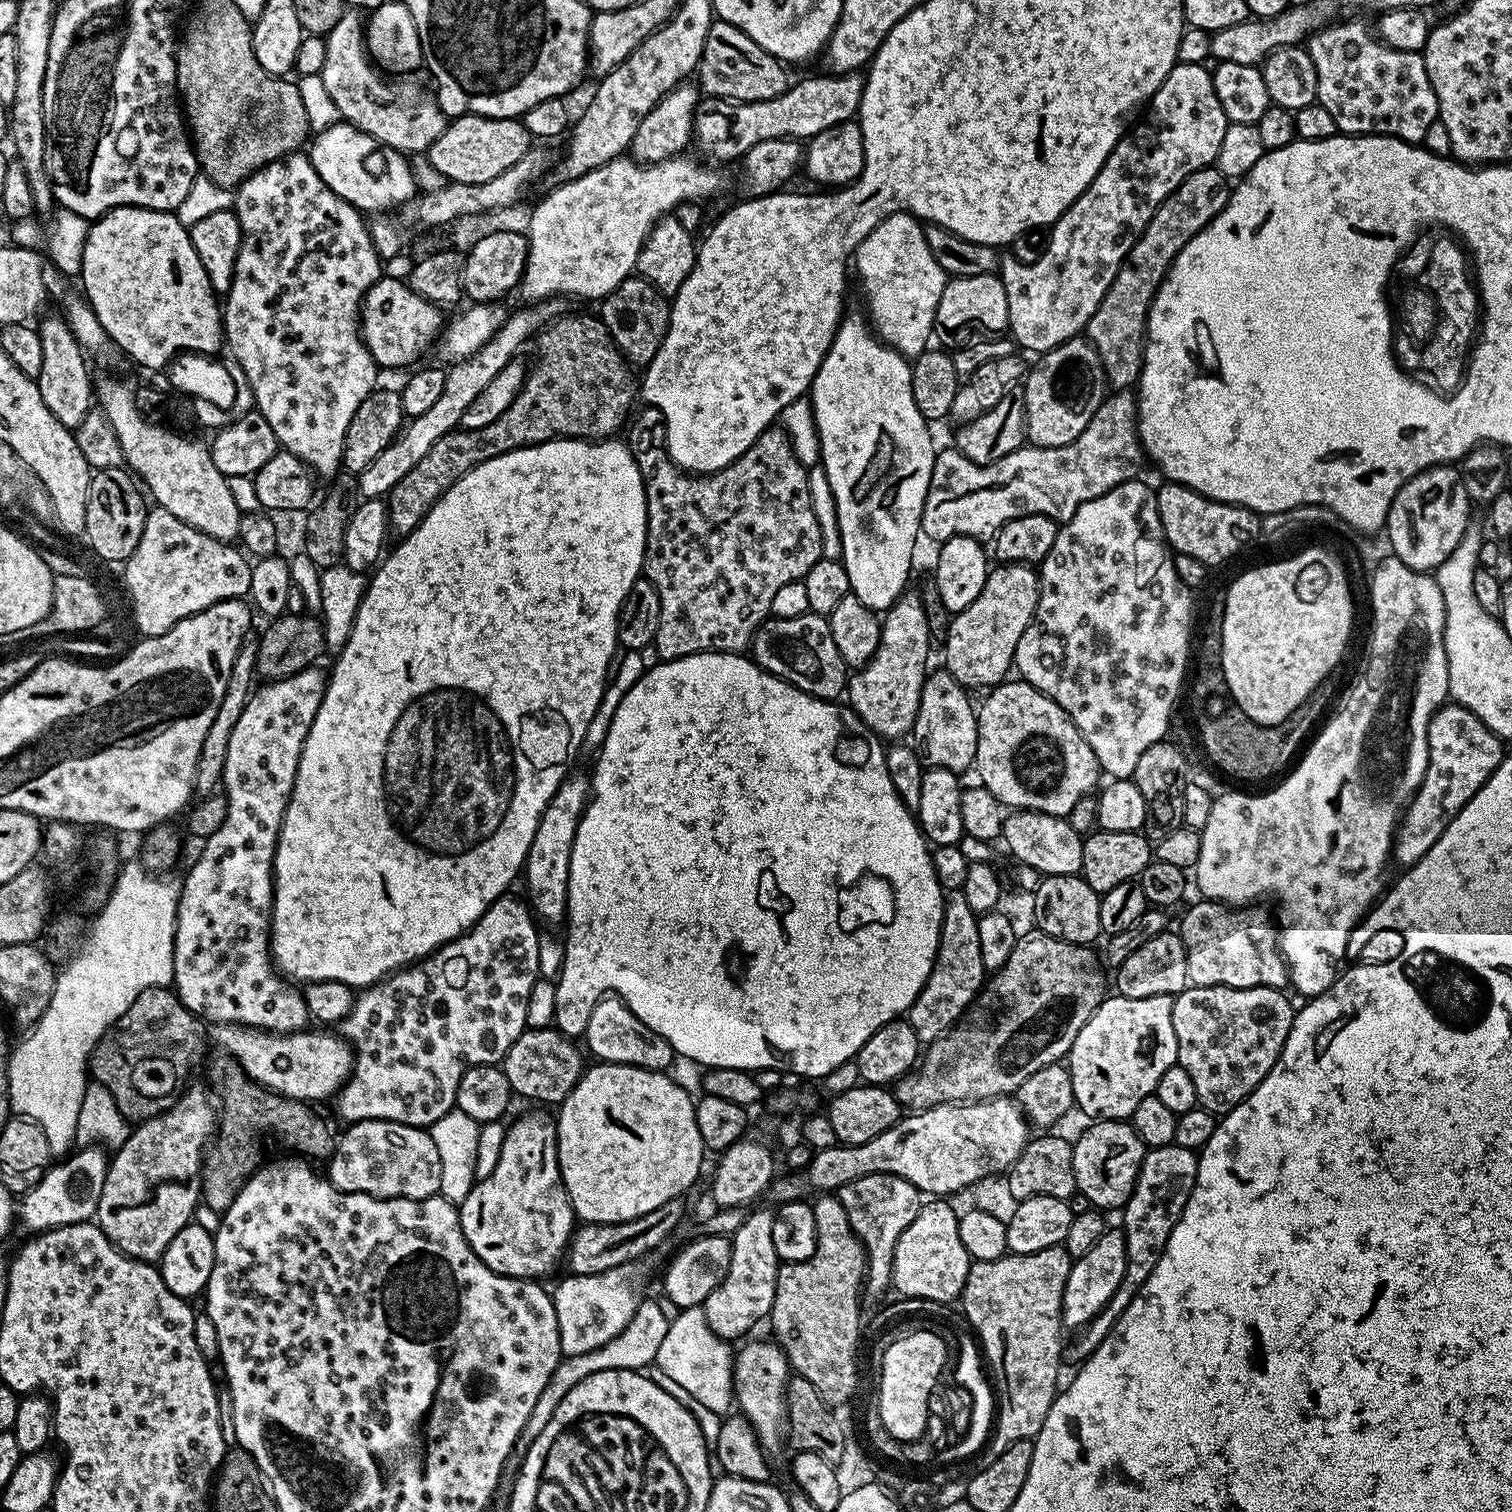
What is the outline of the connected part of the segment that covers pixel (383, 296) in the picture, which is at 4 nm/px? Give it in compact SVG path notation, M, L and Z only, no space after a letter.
M388 274L370 286L360 310L360 335L363 347L384 368L400 368L426 346L433 345L438 336L437 305L423 300L403 279L395 280Z

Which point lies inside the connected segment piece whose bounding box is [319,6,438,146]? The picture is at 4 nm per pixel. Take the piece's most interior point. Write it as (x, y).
(361, 97)

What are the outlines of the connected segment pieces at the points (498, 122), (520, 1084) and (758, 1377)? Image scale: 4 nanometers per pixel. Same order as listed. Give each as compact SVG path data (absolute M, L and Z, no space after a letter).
M457 116L445 127L441 137L427 150L429 162L454 184L481 184L498 178L518 158L527 154L530 137L519 119L503 120L489 116Z
M552 1026L525 1028L522 1035L512 1043L502 1061L506 1082L510 1082L513 1093L517 1097L525 1096L528 1100L537 1100L540 1103L537 1105L540 1106L563 1104L586 1071L585 1053L580 1053L576 1044L575 1039L563 1036Z
M752 1340L749 1344L741 1343L739 1345L740 1353L735 1353L734 1359L731 1361L732 1366L732 1390L734 1393L735 1403L740 1404L739 1411L747 1418L753 1430L756 1432L757 1438L760 1440L760 1446L765 1453L773 1454L780 1448L780 1443L786 1440L786 1421L788 1419L788 1381L790 1379L790 1365L788 1359L784 1357L784 1352L780 1349L780 1345L768 1340Z

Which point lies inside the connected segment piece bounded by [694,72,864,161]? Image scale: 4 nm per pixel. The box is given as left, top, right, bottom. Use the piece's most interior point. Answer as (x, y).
(724, 130)

